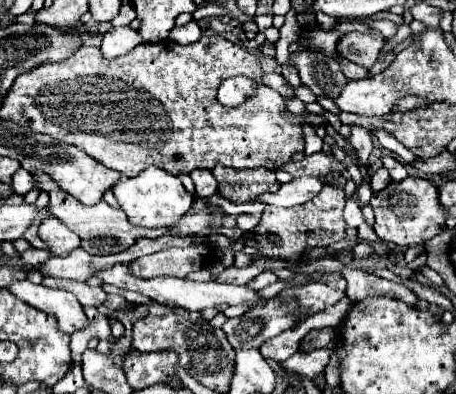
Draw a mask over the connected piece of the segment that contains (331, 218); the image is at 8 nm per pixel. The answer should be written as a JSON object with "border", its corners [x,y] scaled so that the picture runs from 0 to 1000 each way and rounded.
{"border":[[[713,470],[704,490],[686,500],[686,510],[638,525],[638,530],[607,530],[581,525],[572,561],[555,581],[555,607],[564,612],[564,637],[586,657],[616,657],[634,673],[651,673],[669,632],[686,627],[717,627],[739,617],[757,602],[757,561],[752,561],[752,525],[757,525],[757,485],[730,470]]]}

